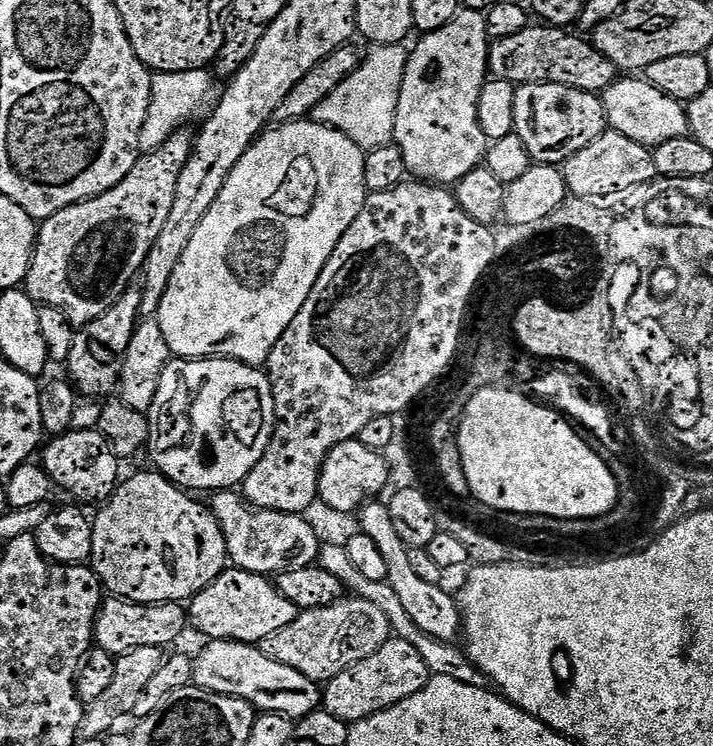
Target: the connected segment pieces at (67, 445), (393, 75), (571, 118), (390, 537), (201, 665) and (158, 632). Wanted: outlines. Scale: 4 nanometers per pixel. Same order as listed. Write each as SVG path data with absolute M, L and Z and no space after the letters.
M95 428L78 429L67 432L64 436L49 439L43 445L42 456L43 452L42 467L50 474L53 485L57 489L65 488L76 499L73 501L81 505L103 505L111 498L116 491L116 485L122 479L122 473L120 473L122 460L116 456L111 442Z
M404 44L379 45L380 60L365 59L347 82L348 125L346 131L357 146L365 150L393 143L396 134L396 111L409 49Z
M521 84L516 89L514 98L515 136L526 142L526 150L537 164L555 164L562 166L578 150L586 150L608 128L608 116L604 112L604 101L597 93L578 90L570 86L557 84Z
M369 502L360 509L358 513L360 519L359 531L365 536L374 538L374 543L378 545L378 550L382 553L382 558L386 558L388 567L387 584L398 594L402 601L402 606L406 609L406 614L426 634L430 634L439 640L449 642L455 641L462 632L462 613L455 595L447 592L447 587L430 582L422 582L422 578L416 571L414 565L410 562L410 549L407 544L398 538L398 530L394 528L394 518L390 518L390 510L387 503Z
M208 640L204 653L195 657L194 684L214 694L226 694L250 702L261 713L277 712L283 716L303 718L317 711L322 704L319 683L294 670L274 662L255 644L239 644L237 640Z
M105 599L96 622L95 643L114 658L125 656L139 648L167 649L190 628L190 612L183 603L139 604L133 600Z

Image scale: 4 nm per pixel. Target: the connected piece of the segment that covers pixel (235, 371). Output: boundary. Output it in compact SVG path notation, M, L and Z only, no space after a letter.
M173 359L165 366L150 412L154 417L155 467L160 475L185 490L197 488L205 494L213 490L232 490L243 485L244 479L254 470L254 466L258 466L276 436L276 403L272 383L259 367L244 364L240 360Z

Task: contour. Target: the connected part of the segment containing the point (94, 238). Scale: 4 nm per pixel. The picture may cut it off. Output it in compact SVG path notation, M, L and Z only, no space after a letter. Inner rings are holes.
M188 126L181 128L161 148L141 155L134 170L130 170L130 174L122 178L118 186L106 190L106 194L66 206L66 210L58 210L58 214L39 225L26 281L26 291L37 305L62 310L72 319L73 325L83 326L106 314L106 310L110 310L110 306L114 306L114 302L118 302L118 298L122 298L122 294L133 287L135 280L132 279L141 275L148 255L156 247L158 234L162 234L162 226L166 226L166 218L170 218L170 210L174 210L178 176L192 156L194 132L190 129Z

